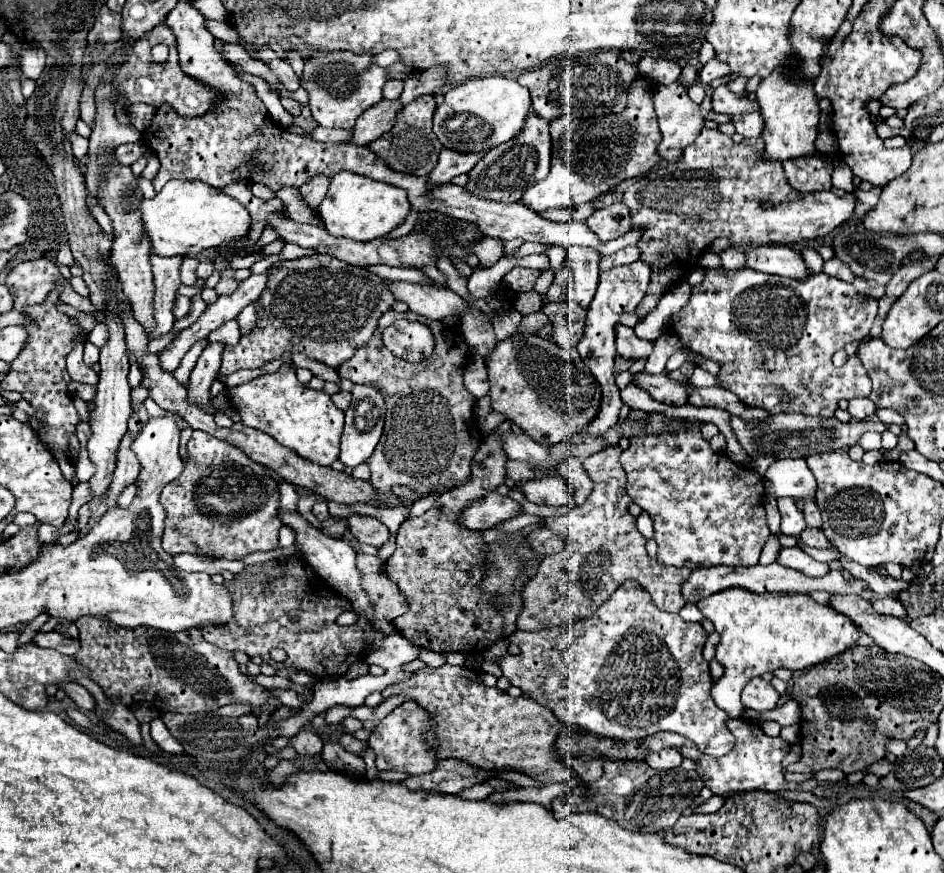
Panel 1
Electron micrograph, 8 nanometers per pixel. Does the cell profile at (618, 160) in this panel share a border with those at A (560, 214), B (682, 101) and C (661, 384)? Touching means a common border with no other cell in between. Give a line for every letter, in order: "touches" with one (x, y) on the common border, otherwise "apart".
A: touches (555, 208)
B: touches (657, 123)
C: apart

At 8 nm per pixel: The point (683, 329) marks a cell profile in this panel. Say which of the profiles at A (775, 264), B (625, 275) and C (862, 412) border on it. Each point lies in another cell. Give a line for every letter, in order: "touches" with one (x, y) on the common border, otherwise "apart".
A: touches (776, 274)
B: apart
C: touches (858, 397)

